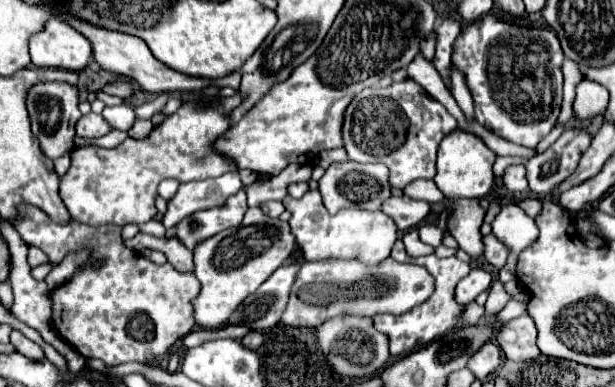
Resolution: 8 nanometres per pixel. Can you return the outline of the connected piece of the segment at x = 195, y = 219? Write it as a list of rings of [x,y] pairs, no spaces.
[[[245,190],[229,196],[229,200],[221,208],[211,208],[205,212],[195,212],[177,224],[177,238],[193,250],[193,246],[217,232],[223,232],[231,226],[241,224],[243,214],[247,210],[247,194]]]

